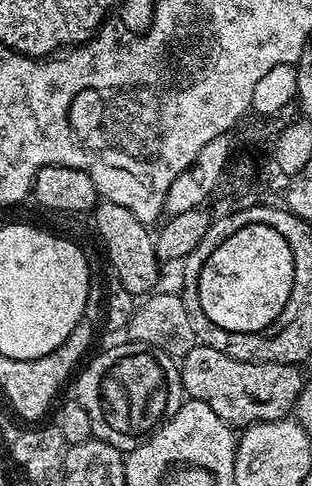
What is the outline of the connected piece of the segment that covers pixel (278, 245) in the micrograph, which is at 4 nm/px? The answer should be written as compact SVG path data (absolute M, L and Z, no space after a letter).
M245 225L217 246L205 261L198 284L201 309L214 324L234 333L266 332L266 327L286 312L293 277L293 254L281 233L268 225Z

